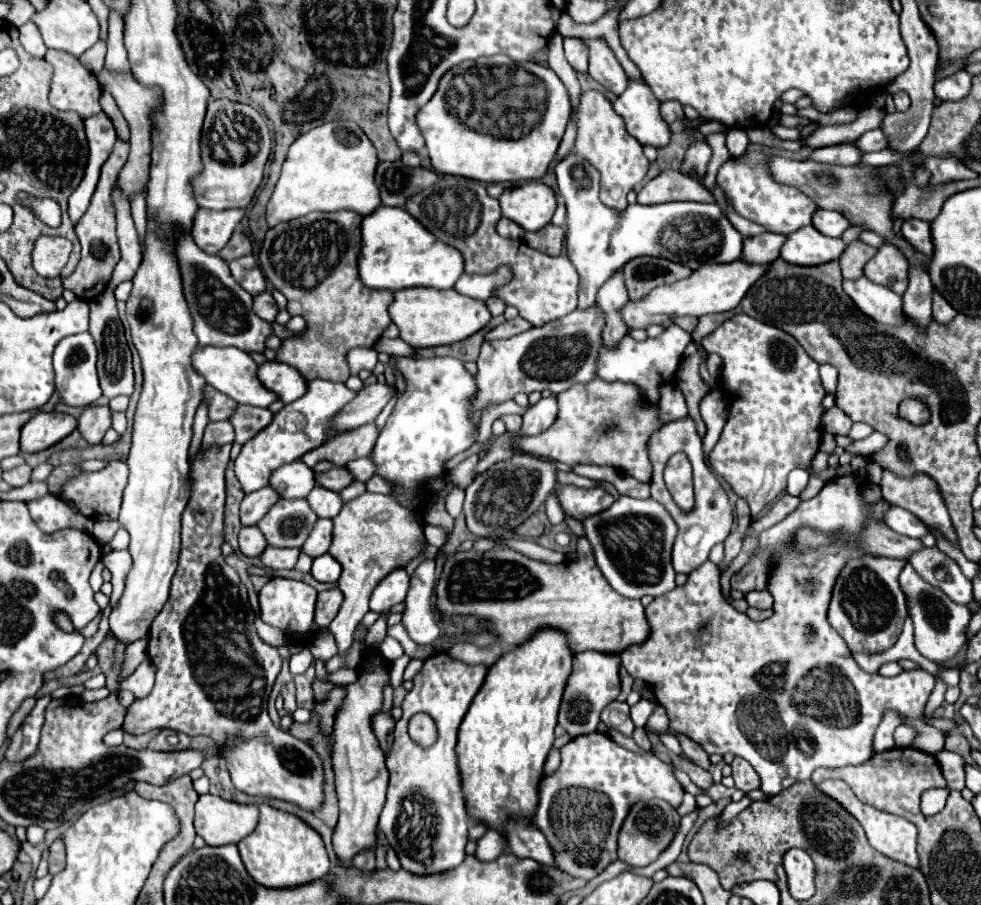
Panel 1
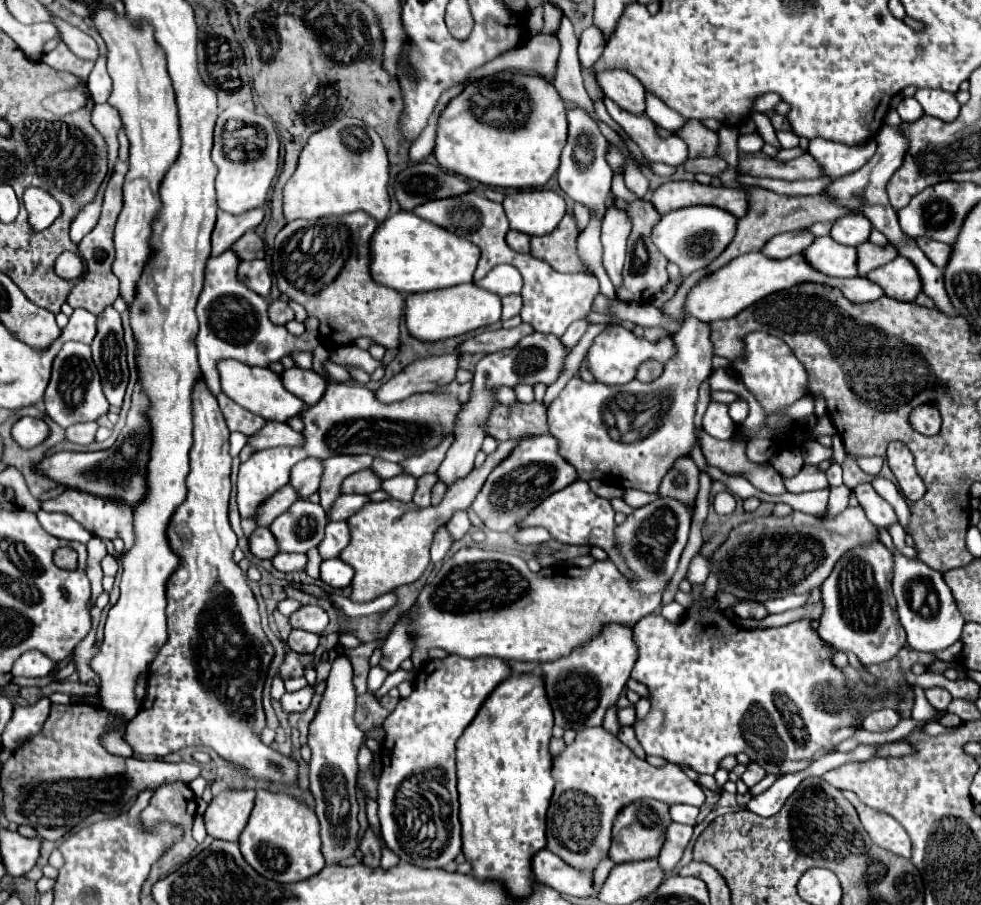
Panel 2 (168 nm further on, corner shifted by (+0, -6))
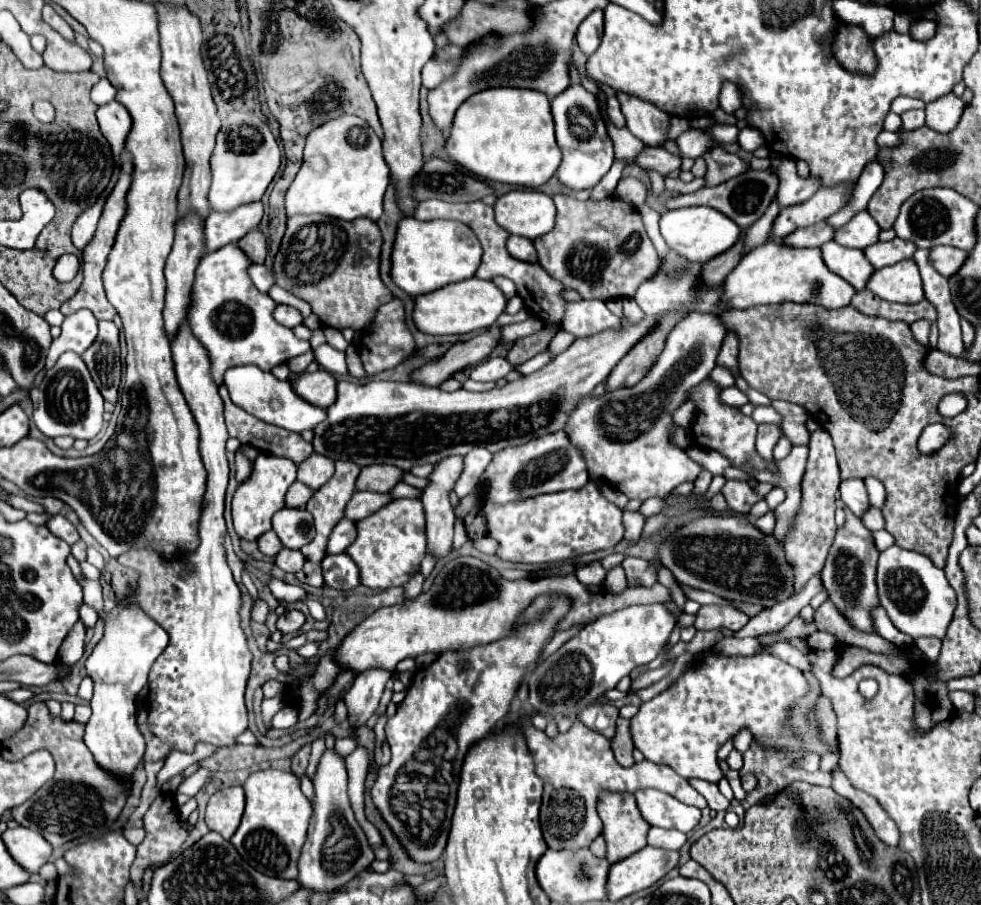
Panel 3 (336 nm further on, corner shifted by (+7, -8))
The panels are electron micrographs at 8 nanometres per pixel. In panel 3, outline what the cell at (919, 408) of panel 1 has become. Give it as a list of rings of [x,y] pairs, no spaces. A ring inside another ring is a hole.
[[[941,423],[930,424],[924,427],[919,439],[918,450],[924,454],[930,454],[942,447],[942,443],[946,443],[950,437],[948,427],[944,427]]]

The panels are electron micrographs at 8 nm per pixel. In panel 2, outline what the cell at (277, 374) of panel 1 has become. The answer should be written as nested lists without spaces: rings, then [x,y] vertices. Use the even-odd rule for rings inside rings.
[[[293,367],[287,369],[283,375],[283,385],[295,393],[297,397],[301,397],[307,405],[313,405],[321,399],[321,395],[325,393],[327,387],[327,379],[315,371],[309,369],[301,369],[301,367]]]

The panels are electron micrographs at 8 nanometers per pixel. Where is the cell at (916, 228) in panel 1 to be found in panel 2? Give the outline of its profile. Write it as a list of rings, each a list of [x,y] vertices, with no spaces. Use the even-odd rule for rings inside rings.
[[[917,239],[917,245],[921,247],[921,251],[933,261],[933,265],[937,265],[939,269],[945,269],[951,257],[951,245],[945,243],[937,243],[933,239]]]

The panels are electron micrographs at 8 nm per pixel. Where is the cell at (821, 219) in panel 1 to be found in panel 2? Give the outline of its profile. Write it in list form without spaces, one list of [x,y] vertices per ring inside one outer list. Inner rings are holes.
[[[843,215],[835,221],[831,237],[841,245],[859,245],[869,239],[873,225],[863,215]]]

